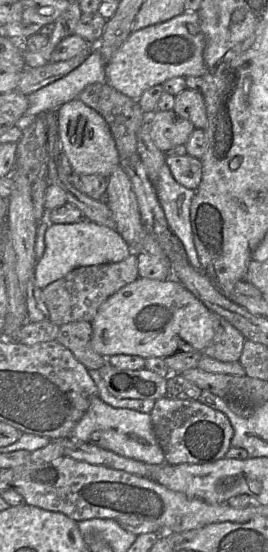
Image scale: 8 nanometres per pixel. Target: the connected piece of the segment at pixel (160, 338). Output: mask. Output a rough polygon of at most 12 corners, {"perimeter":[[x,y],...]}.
{"perimeter":[[138,277],[91,321],[98,354],[200,351],[213,312],[177,279]]}

